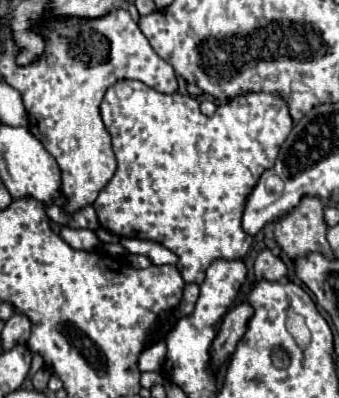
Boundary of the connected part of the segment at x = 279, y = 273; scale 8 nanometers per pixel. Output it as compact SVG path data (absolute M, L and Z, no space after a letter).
M270 249L260 251L254 263L254 271L258 279L268 279L268 281L280 281L286 277L286 265L282 263L280 257L274 257Z

